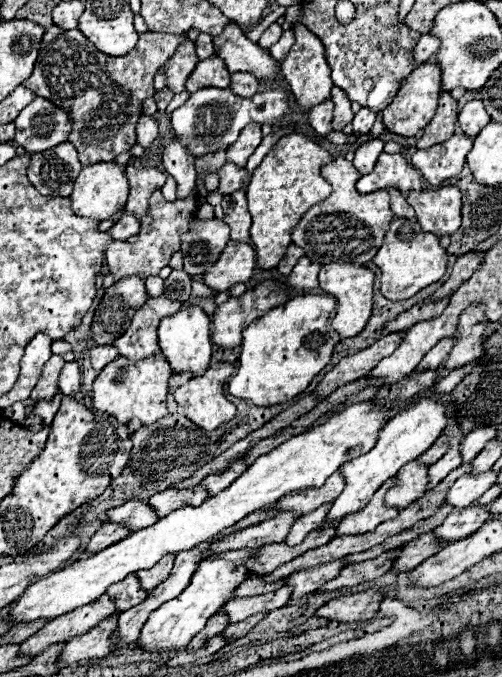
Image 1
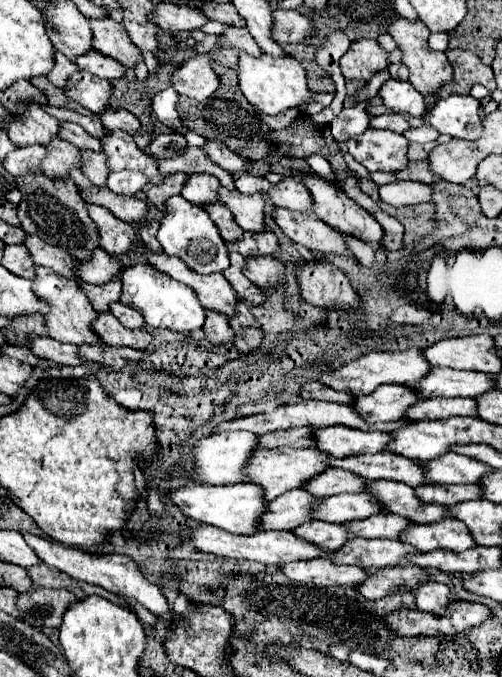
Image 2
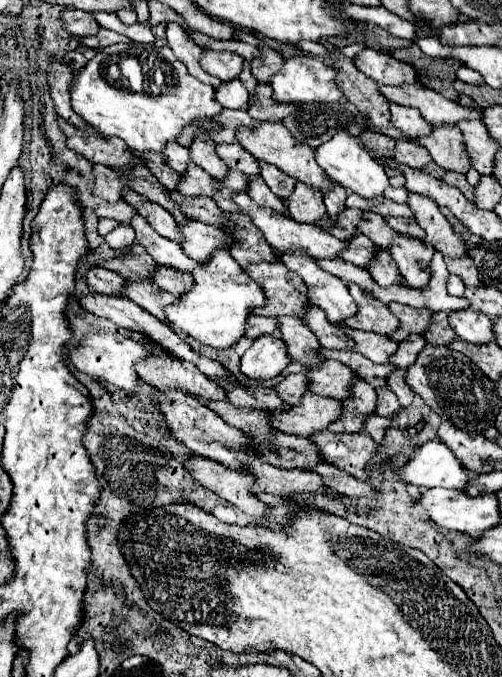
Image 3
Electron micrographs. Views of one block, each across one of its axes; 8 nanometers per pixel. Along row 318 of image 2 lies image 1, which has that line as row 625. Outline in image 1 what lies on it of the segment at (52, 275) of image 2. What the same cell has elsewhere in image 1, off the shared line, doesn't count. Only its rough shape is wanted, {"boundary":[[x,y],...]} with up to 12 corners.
{"boundary":[[102,598],[50,620],[20,644],[34,658],[54,642],[86,634],[116,610]]}

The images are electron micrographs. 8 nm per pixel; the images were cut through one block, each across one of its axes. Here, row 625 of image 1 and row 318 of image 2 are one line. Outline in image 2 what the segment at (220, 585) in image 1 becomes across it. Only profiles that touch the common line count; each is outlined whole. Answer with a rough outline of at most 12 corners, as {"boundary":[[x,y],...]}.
{"boundary":[[150,264],[122,272],[122,304],[152,328],[190,334],[206,310]]}

